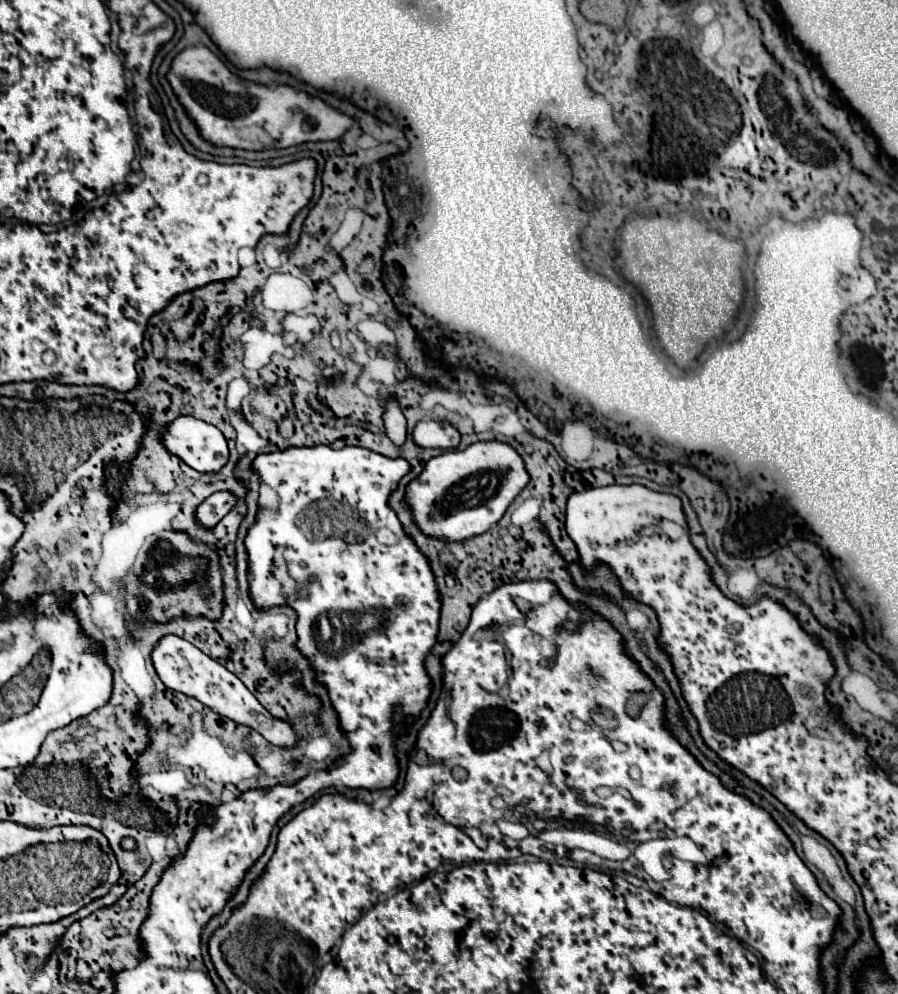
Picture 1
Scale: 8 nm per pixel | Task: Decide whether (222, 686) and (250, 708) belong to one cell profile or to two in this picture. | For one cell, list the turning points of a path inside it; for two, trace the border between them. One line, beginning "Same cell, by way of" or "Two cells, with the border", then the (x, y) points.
Same cell, by way of (240, 706)

